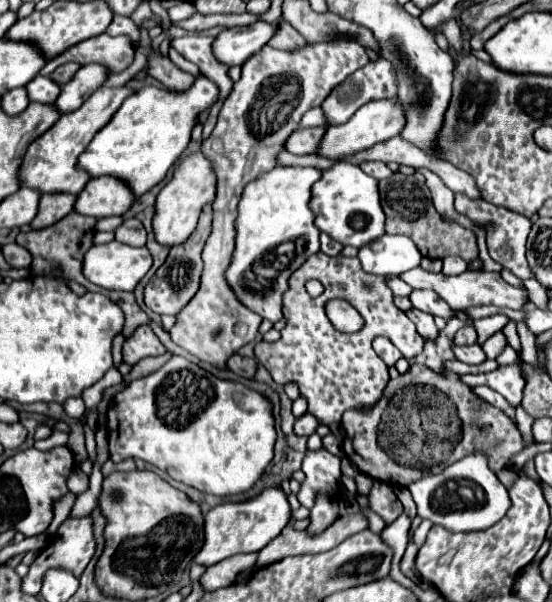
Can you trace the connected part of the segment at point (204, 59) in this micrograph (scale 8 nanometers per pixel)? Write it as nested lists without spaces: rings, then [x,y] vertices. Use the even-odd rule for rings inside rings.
[[[186,35],[186,37],[174,39],[172,41],[172,47],[182,57],[186,57],[194,65],[198,65],[198,69],[206,77],[212,77],[212,81],[220,87],[220,99],[226,99],[226,95],[232,91],[234,81],[228,75],[228,65],[220,63],[214,57],[212,43],[214,43],[214,37],[206,37],[206,35]]]

